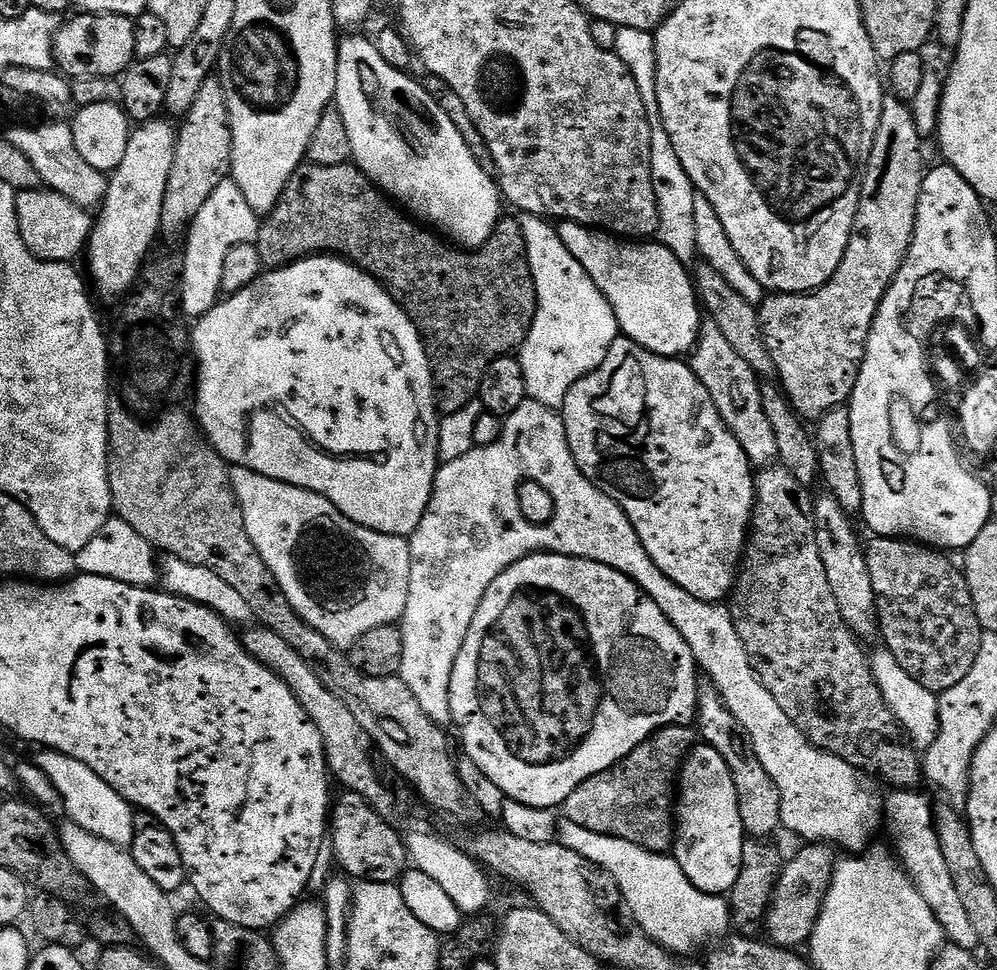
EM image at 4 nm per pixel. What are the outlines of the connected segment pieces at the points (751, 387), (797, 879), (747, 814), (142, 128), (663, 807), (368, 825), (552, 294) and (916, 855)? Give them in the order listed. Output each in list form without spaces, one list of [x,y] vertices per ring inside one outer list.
[[[705,319],[701,323],[696,346],[690,353],[690,363],[693,374],[702,386],[706,386],[706,394],[710,394],[714,406],[718,406],[722,422],[726,422],[730,434],[738,438],[738,446],[742,446],[753,469],[775,465],[778,442],[774,442],[774,430],[766,419],[766,410],[762,410],[761,377],[734,351],[734,346],[730,346],[730,341],[714,321]]]
[[[808,842],[803,847],[793,860],[789,859],[780,869],[780,877],[772,891],[772,903],[764,917],[767,939],[780,948],[796,950],[801,947],[799,944],[807,945],[811,941],[816,919],[820,917],[824,899],[832,884],[832,871],[838,863],[827,843]]]
[[[707,678],[700,680],[694,724],[698,729],[699,739],[714,750],[718,750],[726,766],[730,766],[730,778],[734,778],[734,790],[738,790],[738,810],[742,814],[745,833],[752,838],[772,838],[776,828],[778,832],[781,827],[778,788],[774,786],[770,774],[766,774],[762,762],[758,762],[758,754],[754,754],[752,741],[745,734],[738,718],[730,714],[730,710],[720,699],[720,692]]]
[[[157,118],[148,121],[147,124],[139,125],[128,137],[126,154],[122,157],[122,162],[110,173],[104,203],[98,209],[98,215],[92,226],[92,234],[88,237],[86,245],[89,272],[87,275],[90,280],[90,275],[92,275],[97,290],[104,296],[127,297],[141,279],[142,269],[149,259],[148,247],[160,236],[162,202],[166,198],[166,182],[170,182],[170,170],[174,167],[177,131],[177,125],[167,124],[164,118]]]
[[[672,724],[668,728],[660,728],[634,746],[626,758],[586,778],[586,782],[582,782],[562,805],[563,819],[582,826],[582,830],[594,830],[594,834],[606,834],[610,838],[630,842],[647,852],[671,853],[678,777],[693,747],[691,727]]]
[[[347,790],[335,797],[330,808],[330,848],[336,860],[349,872],[353,881],[396,884],[409,867],[408,846],[403,835],[400,836],[388,825],[385,817],[379,816],[369,800],[357,792]]]
[[[524,214],[519,221],[536,287],[536,317],[524,345],[518,349],[518,359],[526,378],[528,399],[560,410],[572,387],[602,366],[621,330],[610,302],[594,286],[594,278],[582,270],[582,262],[566,250],[559,231],[542,216]]]
[[[892,790],[889,793],[888,801],[884,804],[884,820],[888,823],[888,836],[893,844],[891,847],[904,873],[912,879],[912,885],[918,890],[918,894],[922,894],[934,918],[938,918],[945,937],[959,948],[979,949],[978,933],[972,929],[962,901],[954,890],[954,881],[950,879],[946,858],[942,858],[942,846],[938,846],[933,805],[928,805],[927,798],[919,796],[919,791],[916,790]]]

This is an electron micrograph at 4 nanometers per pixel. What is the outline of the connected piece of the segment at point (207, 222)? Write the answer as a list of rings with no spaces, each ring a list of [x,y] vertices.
[[[231,178],[224,180],[222,186],[206,198],[206,206],[198,210],[186,233],[188,249],[182,252],[180,302],[185,317],[199,318],[216,307],[222,296],[222,262],[226,262],[226,254],[230,254],[230,250],[239,244],[255,244],[261,223],[261,217],[250,210],[242,190],[238,190]]]

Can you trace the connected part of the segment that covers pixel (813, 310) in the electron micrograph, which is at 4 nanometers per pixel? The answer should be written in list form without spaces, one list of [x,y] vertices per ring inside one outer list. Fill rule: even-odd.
[[[885,99],[882,118],[878,122],[878,134],[874,138],[874,150],[860,182],[860,205],[852,227],[852,237],[846,246],[846,254],[842,254],[838,270],[834,270],[832,277],[821,288],[815,288],[812,292],[772,294],[759,305],[766,350],[770,350],[770,358],[774,358],[776,367],[775,379],[788,397],[792,409],[805,421],[815,422],[830,410],[851,401],[864,361],[864,347],[870,338],[870,326],[878,314],[878,306],[886,290],[896,281],[896,275],[908,257],[908,247],[912,245],[918,198],[926,171],[920,144],[922,137],[916,129],[911,107],[902,100]]]

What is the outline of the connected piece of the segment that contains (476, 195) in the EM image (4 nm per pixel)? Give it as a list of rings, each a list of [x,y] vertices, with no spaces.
[[[348,34],[345,35],[348,36],[345,40],[343,37],[339,41],[336,99],[334,101],[334,106],[342,114],[342,122],[346,122],[346,134],[350,134],[350,150],[356,167],[385,196],[391,198],[397,205],[403,206],[417,221],[423,222],[429,229],[443,234],[449,241],[463,246],[465,249],[475,250],[481,248],[491,238],[493,230],[496,229],[496,223],[502,219],[502,212],[500,212],[502,197],[497,181],[486,170],[482,170],[482,166],[478,166],[474,154],[470,154],[470,146],[466,146],[462,134],[458,134],[458,126],[454,126],[454,122],[450,122],[450,118],[446,118],[446,110],[442,110],[442,106],[438,106],[438,102],[434,102],[434,98],[425,90],[423,83],[419,79],[413,78],[407,71],[390,66],[390,62],[386,62],[386,58],[382,58],[382,54],[378,54],[375,43],[369,37],[367,40],[364,36],[356,35],[360,34]]]

